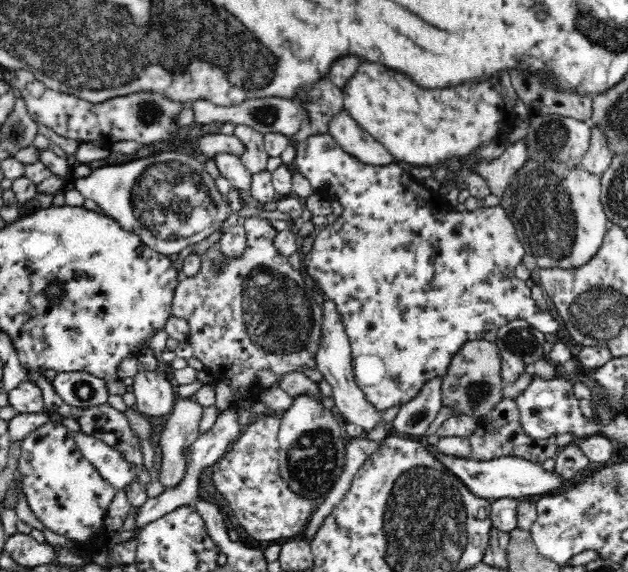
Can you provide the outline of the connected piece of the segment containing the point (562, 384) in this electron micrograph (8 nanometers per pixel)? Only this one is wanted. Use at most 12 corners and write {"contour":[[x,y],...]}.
{"contour":[[562,371],[533,375],[515,398],[531,438],[599,434]]}

